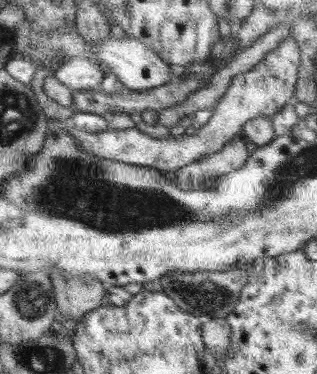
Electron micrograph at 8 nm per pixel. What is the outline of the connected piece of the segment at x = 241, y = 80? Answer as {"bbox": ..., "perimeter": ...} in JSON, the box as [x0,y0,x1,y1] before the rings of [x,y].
{"bbox":[68,38,300,173],"perimeter":[[[292,38],[284,39],[278,47],[269,51],[260,63],[246,73],[237,73],[231,79],[226,93],[212,107],[213,116],[203,125],[198,126],[194,134],[183,137],[155,138],[142,133],[138,128],[112,129],[96,133],[69,125],[68,133],[77,139],[77,145],[90,155],[97,155],[128,164],[152,167],[163,173],[177,171],[205,155],[215,153],[228,142],[241,136],[245,123],[258,116],[270,118],[289,103],[295,94],[297,73],[300,65],[300,48]]]}

